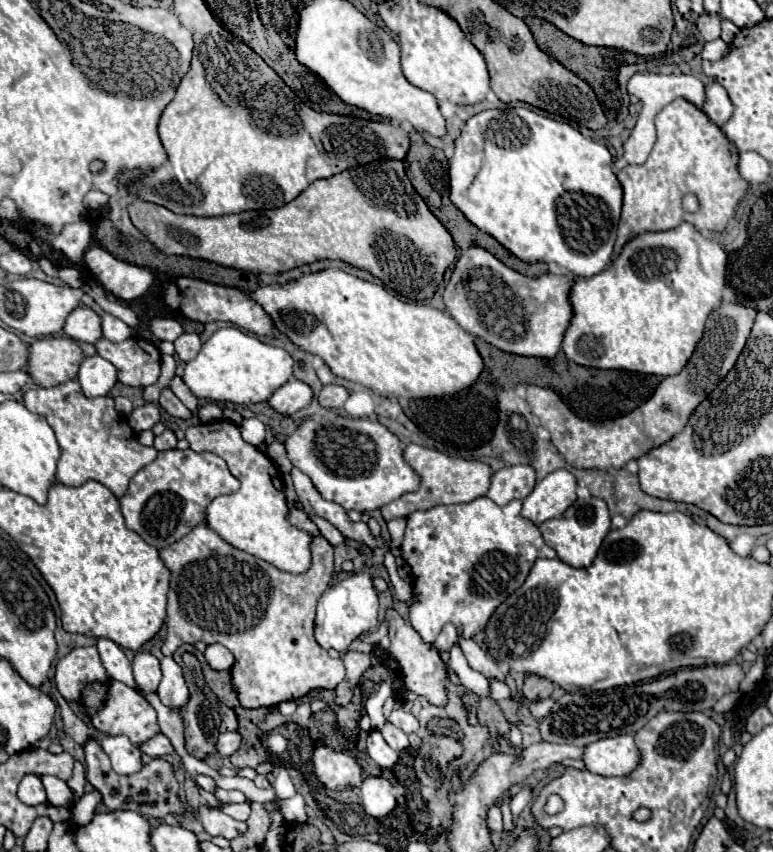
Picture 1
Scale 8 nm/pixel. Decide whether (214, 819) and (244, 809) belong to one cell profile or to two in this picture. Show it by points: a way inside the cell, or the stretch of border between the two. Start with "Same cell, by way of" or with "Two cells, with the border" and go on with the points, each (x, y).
Two cells, with the border (222, 809), (222, 812), (224, 812), (224, 814), (227, 814), (228, 816), (235, 818), (236, 820), (246, 821)

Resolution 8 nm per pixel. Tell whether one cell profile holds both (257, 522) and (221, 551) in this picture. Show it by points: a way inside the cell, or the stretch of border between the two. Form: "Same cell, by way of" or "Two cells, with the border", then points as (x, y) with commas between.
Two cells, with the border (205, 523), (222, 540), (231, 544), (234, 548), (248, 552), (248, 554), (252, 554), (256, 558), (269, 562), (278, 570), (284, 571)

